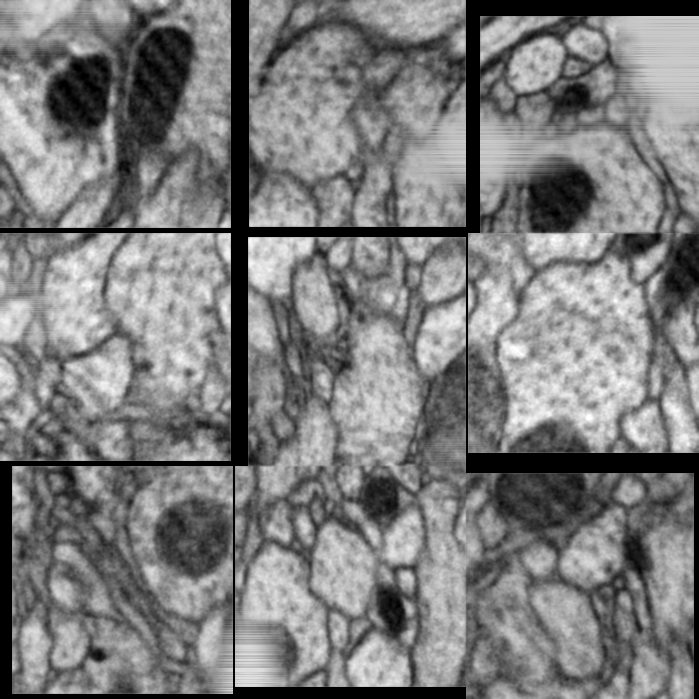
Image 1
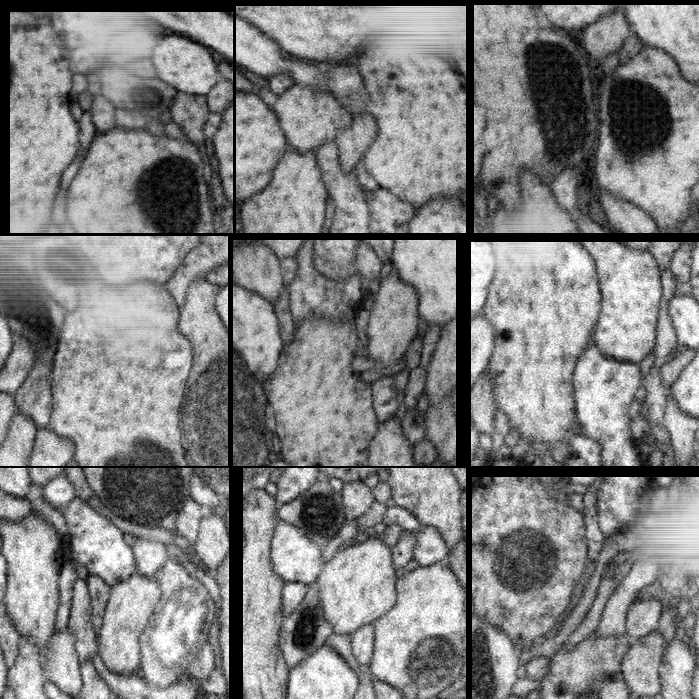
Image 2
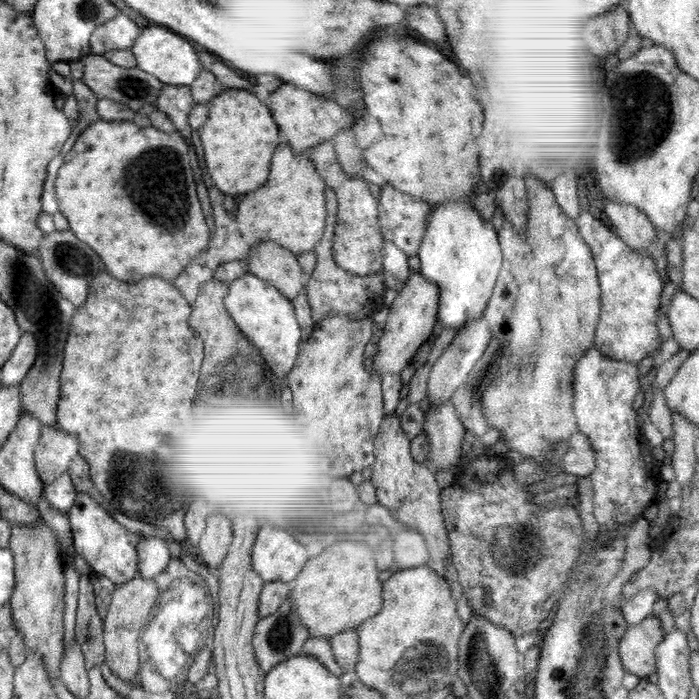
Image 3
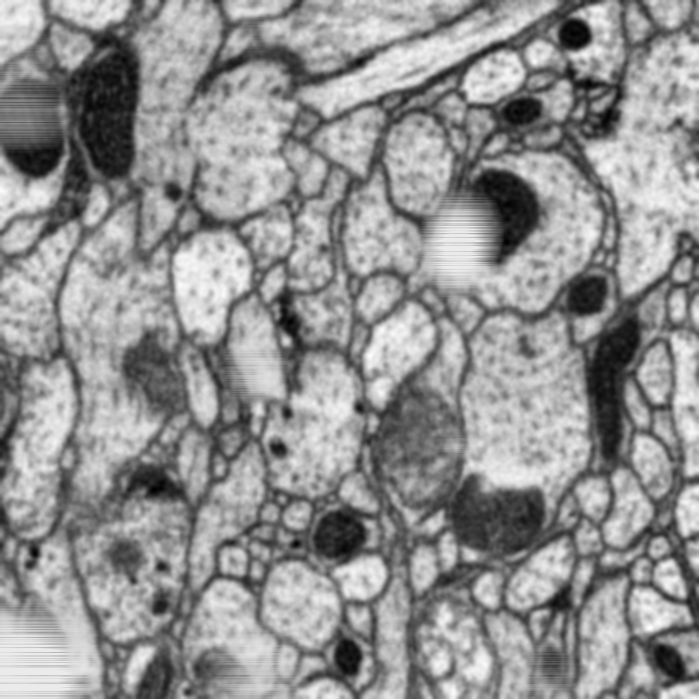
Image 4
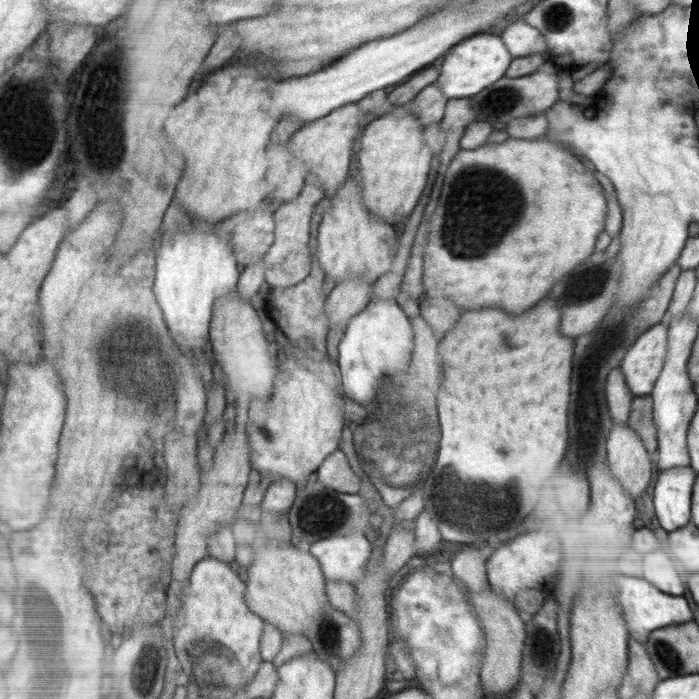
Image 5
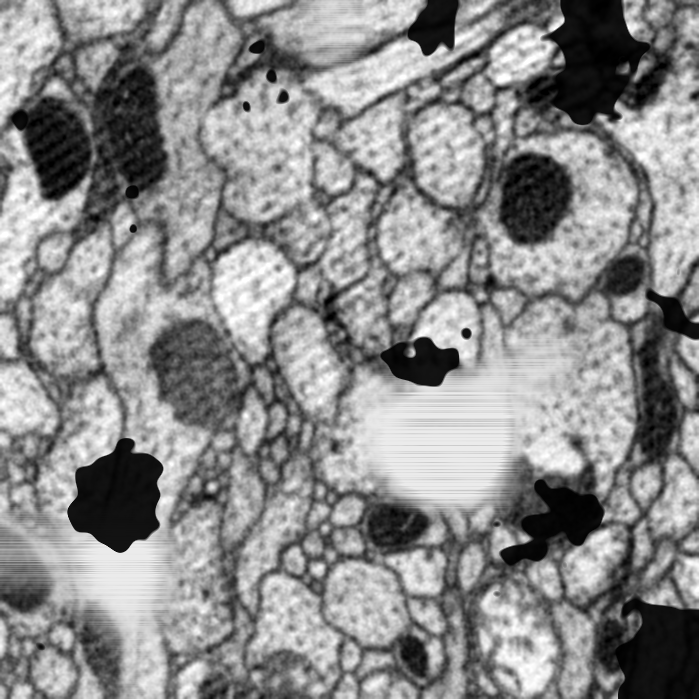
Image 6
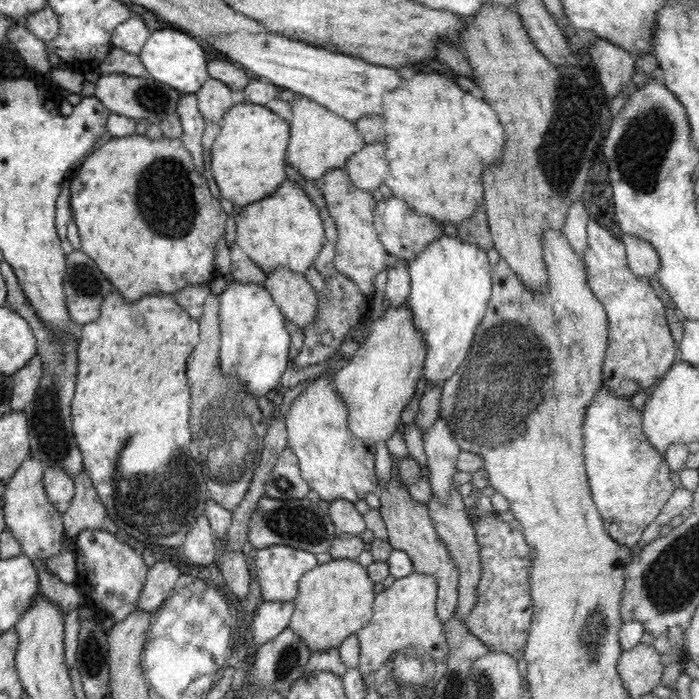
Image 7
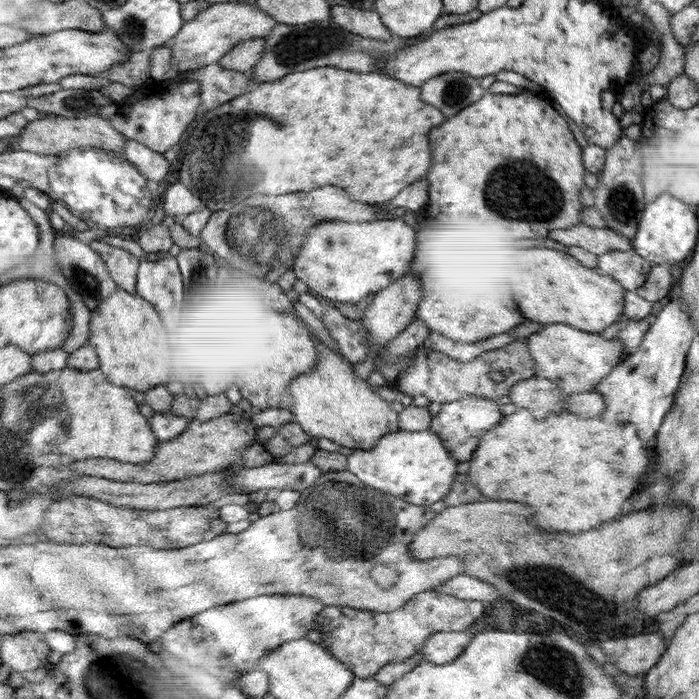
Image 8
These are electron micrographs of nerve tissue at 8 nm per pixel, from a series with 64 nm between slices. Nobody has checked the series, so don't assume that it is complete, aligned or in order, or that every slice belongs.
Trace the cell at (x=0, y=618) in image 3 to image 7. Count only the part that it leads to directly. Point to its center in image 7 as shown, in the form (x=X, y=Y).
(x=0, y=660)

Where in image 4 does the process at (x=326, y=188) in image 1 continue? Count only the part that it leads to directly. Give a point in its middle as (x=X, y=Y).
(x=270, y=237)

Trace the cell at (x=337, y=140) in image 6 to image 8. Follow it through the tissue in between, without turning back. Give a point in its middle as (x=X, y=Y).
(x=574, y=358)

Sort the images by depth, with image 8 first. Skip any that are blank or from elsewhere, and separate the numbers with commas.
8, 7, 6, 5, 4, 3, 2, 1

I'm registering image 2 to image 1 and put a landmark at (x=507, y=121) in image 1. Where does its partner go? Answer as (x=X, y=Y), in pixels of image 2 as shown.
(x=216, y=117)

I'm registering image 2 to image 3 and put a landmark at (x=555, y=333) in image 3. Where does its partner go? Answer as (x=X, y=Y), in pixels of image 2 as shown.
(x=556, y=339)

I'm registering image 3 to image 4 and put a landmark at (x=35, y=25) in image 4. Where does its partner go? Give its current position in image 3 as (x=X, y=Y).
(x=643, y=20)

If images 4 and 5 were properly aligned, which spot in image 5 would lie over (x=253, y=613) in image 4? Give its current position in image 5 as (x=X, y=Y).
(x=238, y=593)

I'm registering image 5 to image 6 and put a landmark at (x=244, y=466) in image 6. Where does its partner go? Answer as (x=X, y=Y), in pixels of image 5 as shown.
(x=181, y=457)

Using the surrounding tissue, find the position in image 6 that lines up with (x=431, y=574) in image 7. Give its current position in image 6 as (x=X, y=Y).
(x=264, y=576)

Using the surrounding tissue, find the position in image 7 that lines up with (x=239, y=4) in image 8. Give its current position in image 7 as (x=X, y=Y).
(x=6, y=500)

